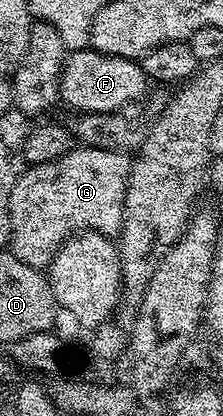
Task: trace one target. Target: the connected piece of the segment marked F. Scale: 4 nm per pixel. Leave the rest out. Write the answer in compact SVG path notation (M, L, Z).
M79 48L66 58L60 78L60 100L74 108L75 113L121 112L129 109L146 92L148 81L141 63L137 60L109 56L93 48Z

